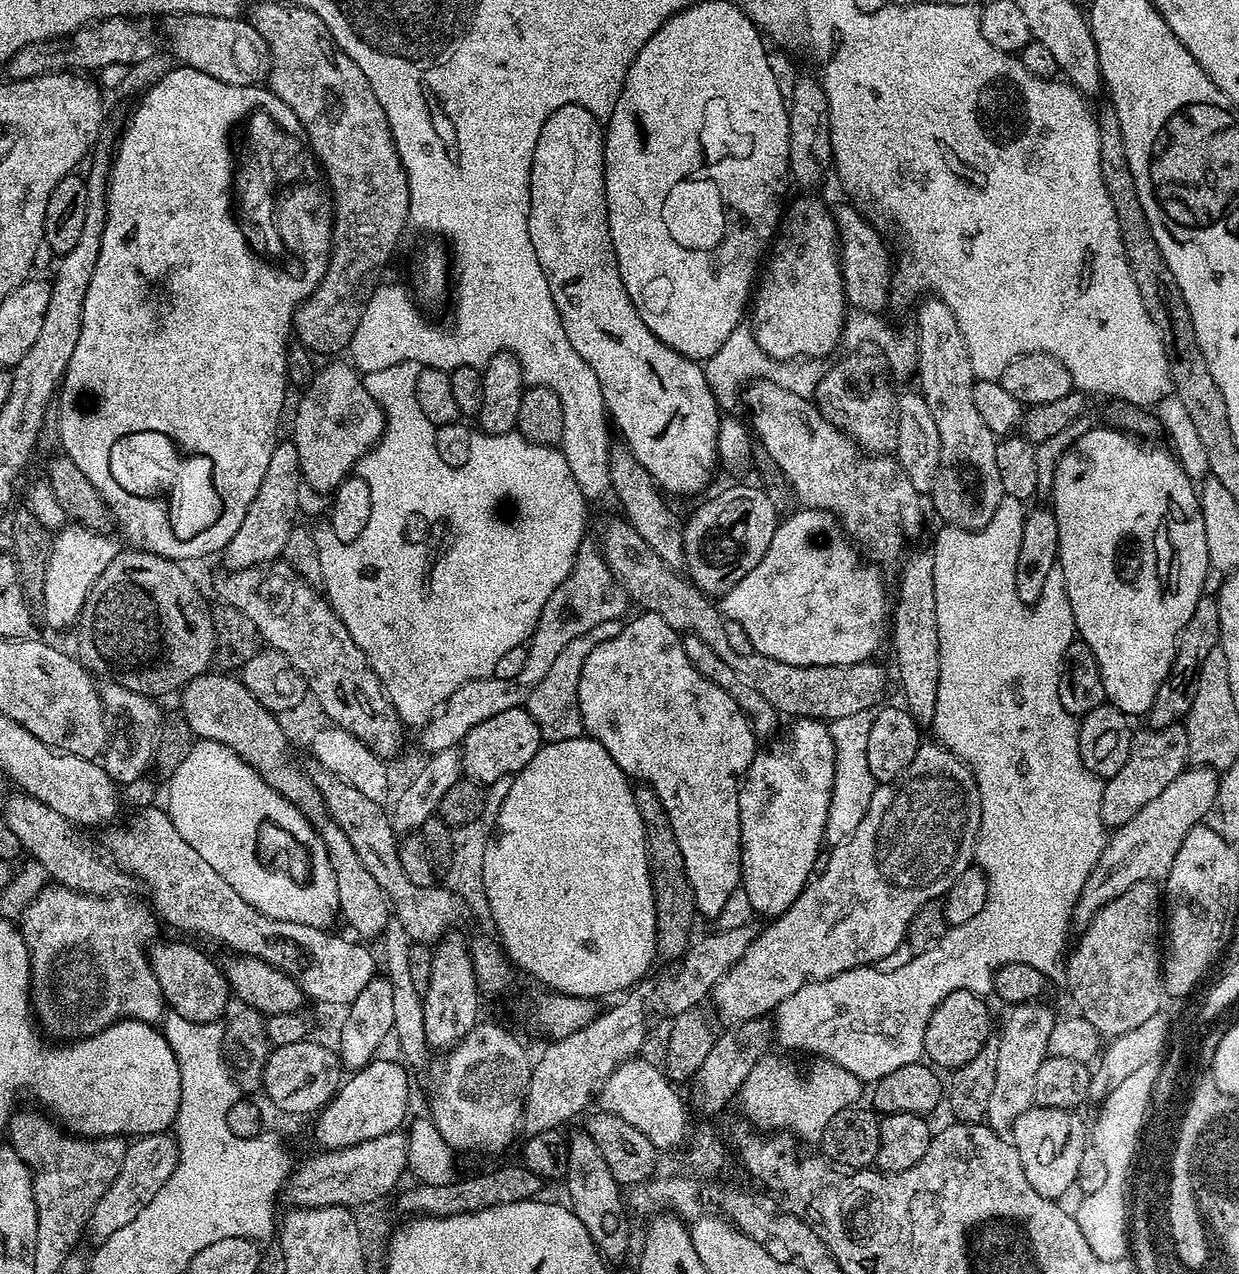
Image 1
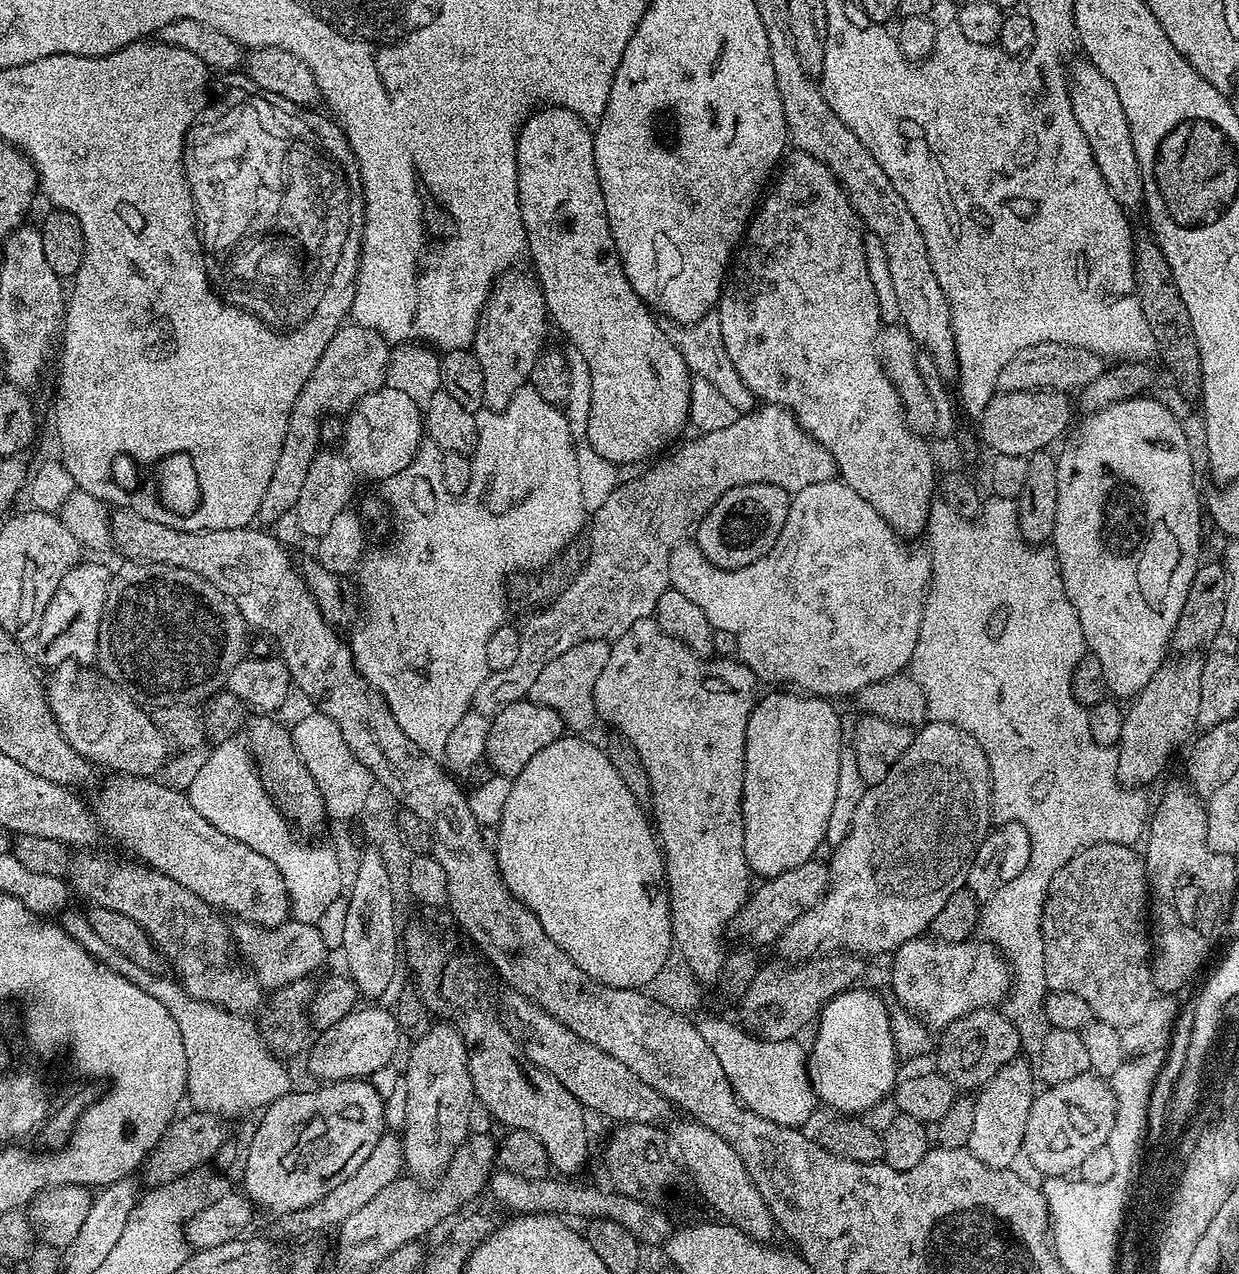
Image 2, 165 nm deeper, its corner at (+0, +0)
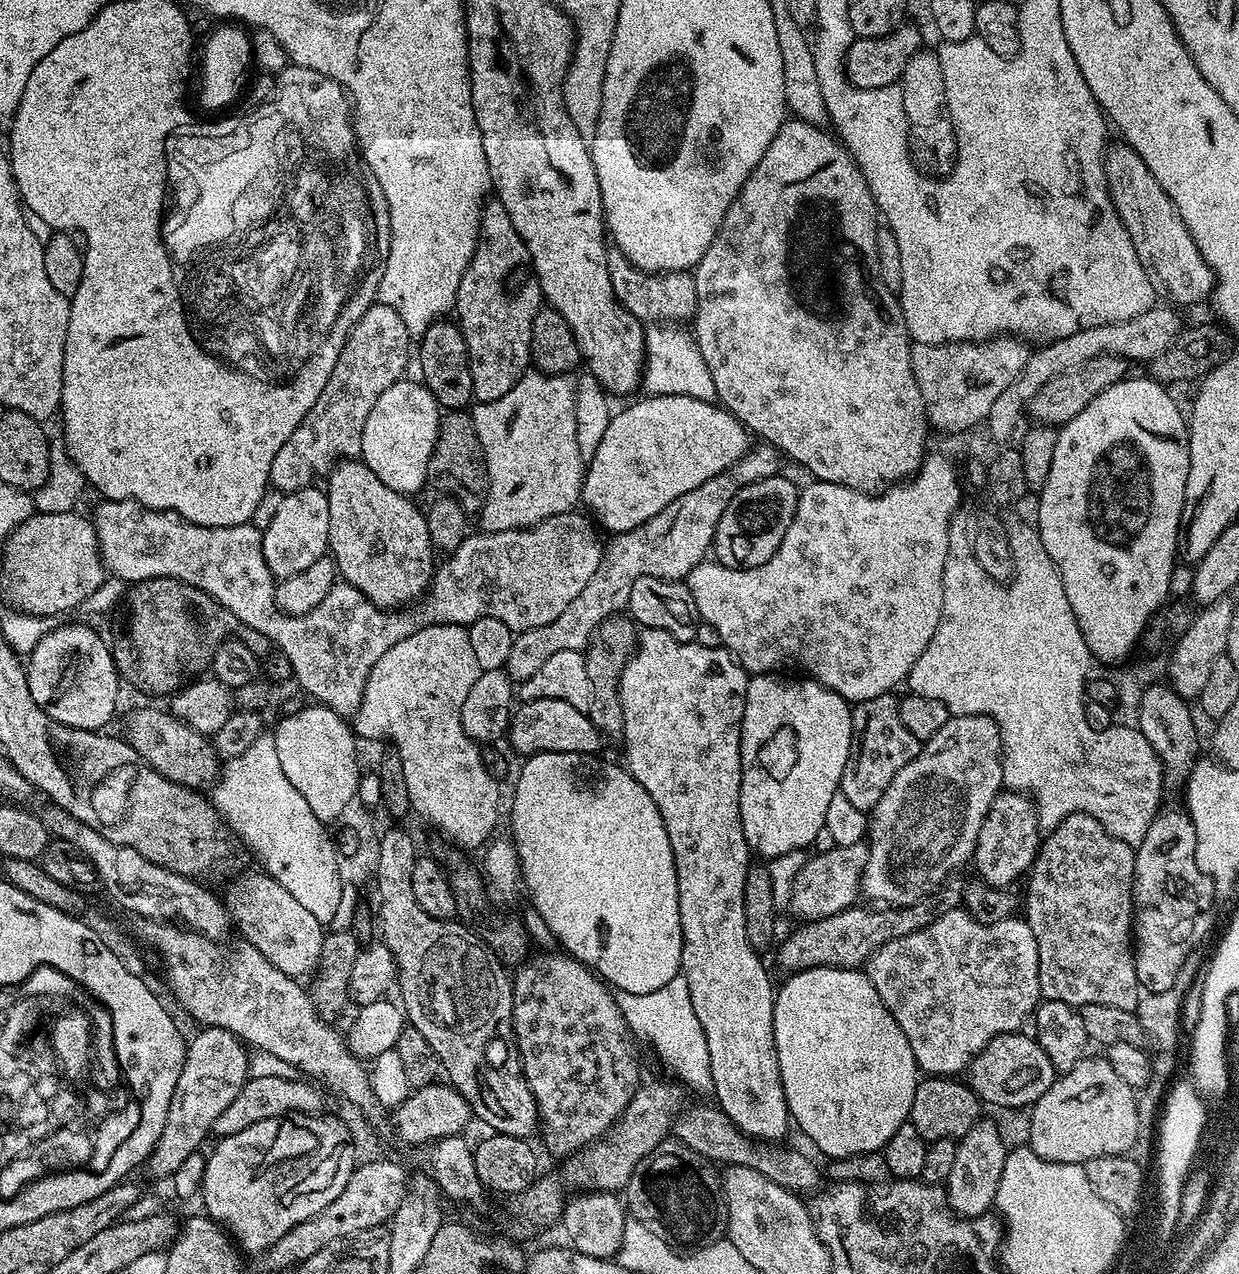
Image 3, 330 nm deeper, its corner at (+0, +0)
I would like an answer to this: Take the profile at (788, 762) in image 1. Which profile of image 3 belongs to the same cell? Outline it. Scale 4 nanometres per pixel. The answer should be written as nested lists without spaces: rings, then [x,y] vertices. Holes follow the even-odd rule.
[[[756,674],[748,680],[748,689],[746,690],[746,710],[742,714],[742,734],[740,735],[740,757],[742,758],[742,786],[740,787],[740,813],[742,814],[742,830],[746,834],[746,842],[748,843],[749,849],[753,853],[756,852],[757,857],[760,858],[775,858],[782,854],[790,854],[791,852],[804,852],[808,850],[808,847],[815,842],[816,839],[821,838],[822,833],[825,831],[824,823],[826,822],[826,810],[829,809],[829,803],[834,798],[836,792],[840,790],[840,779],[842,778],[842,770],[846,770],[846,758],[850,754],[850,742],[852,741],[852,708],[850,707],[849,701],[844,700],[838,694],[834,694],[834,690],[830,690],[826,686],[822,686],[816,680],[811,678],[799,678],[795,680],[795,675],[792,674]]]

